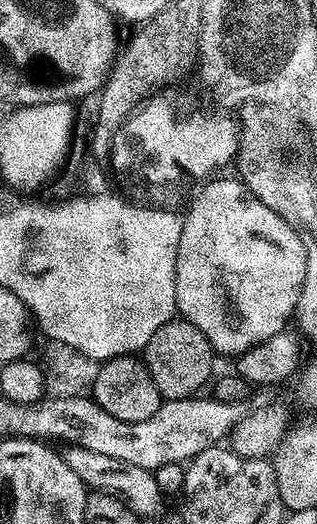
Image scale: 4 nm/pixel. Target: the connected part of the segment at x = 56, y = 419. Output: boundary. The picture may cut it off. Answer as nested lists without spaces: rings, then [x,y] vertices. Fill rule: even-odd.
[[[90,395],[57,397],[55,399],[44,398],[36,404],[30,405],[29,412],[31,412],[32,418],[35,419],[37,427],[48,428],[49,431],[64,436],[64,441],[70,442],[72,445],[87,447],[89,450],[98,452],[98,454],[105,454],[110,458],[125,462],[126,465],[134,465],[137,469],[154,472],[157,466],[161,466],[165,462],[186,461],[204,443],[202,440],[214,430],[216,409],[210,403],[204,402],[202,404],[197,399],[160,399],[155,407],[151,409],[151,412],[145,414],[145,418],[133,422],[125,422],[105,414],[105,410],[101,410],[101,406],[97,406],[97,402],[91,399]]]

